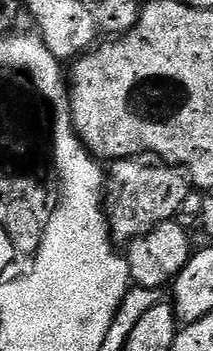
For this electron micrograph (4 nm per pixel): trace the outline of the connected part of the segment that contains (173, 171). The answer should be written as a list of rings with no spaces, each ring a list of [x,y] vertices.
[[[119,158],[110,166],[113,167],[107,170],[103,209],[112,241],[117,244],[134,242],[159,224],[174,221],[191,191],[185,171],[175,166],[154,164],[141,158]]]

